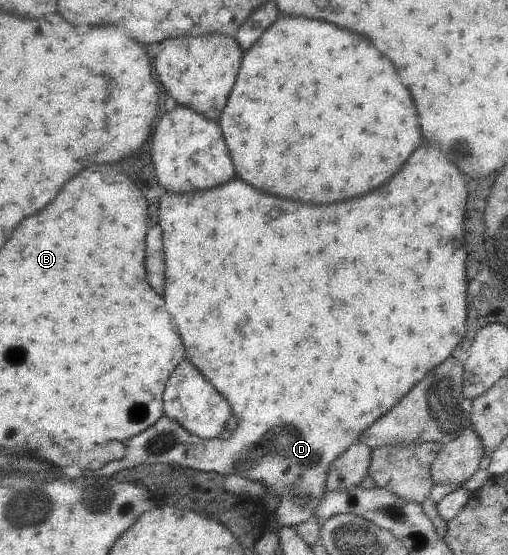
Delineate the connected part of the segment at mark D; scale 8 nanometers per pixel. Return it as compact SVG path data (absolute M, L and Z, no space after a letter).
M420 147L412 153L412 157L406 161L404 169L392 177L386 185L378 187L376 191L368 193L366 197L358 197L358 199L352 199L352 201L344 201L344 203L334 203L334 205L302 205L302 203L294 203L294 201L286 201L286 199L278 199L278 197L272 197L272 195L264 195L260 193L258 189L246 185L244 181L240 179L232 179L230 183L222 185L222 187L216 187L212 191L202 191L202 193L188 193L188 195L164 195L160 199L160 225L164 229L164 251L166 251L166 293L164 293L164 309L176 319L176 325L178 325L178 331L180 331L180 337L184 341L184 347L186 347L186 359L198 369L198 371L227 399L231 405L232 413L238 417L238 423L233 434L227 440L221 440L220 438L208 438L202 439L197 435L192 435L189 431L186 431L177 421L170 419L169 417L162 416L152 427L149 427L146 431L143 431L140 435L133 437L126 448L126 455L121 460L116 460L107 463L102 469L94 470L93 472L82 472L81 476L103 478L112 477L115 473L122 470L131 470L138 466L153 466L154 464L176 464L183 468L190 468L199 472L214 472L221 476L239 475L246 479L260 482L268 491L268 493L275 495L280 499L276 510L270 515L268 525L263 529L264 534L276 534L278 535L281 528L294 528L301 523L307 522L311 517L316 516L317 505L321 502L327 490L325 485L327 484L327 475L329 467L344 453L351 445L356 442L360 443L359 437L366 431L373 423L376 423L383 415L386 415L390 409L392 409L397 403L400 403L400 399L404 395L408 395L408 391L420 383L420 379L424 379L424 375L428 375L430 371L434 371L440 363L444 363L452 351L456 349L456 345L460 345L466 335L466 317L468 317L468 309L466 309L466 289L468 289L468 283L466 283L466 259L468 259L468 253L464 251L464 219L466 219L466 199L468 199L468 187L466 187L466 181L464 177L460 175L460 171L456 169L454 163L450 163L446 159L446 155L436 149L436 147Z

